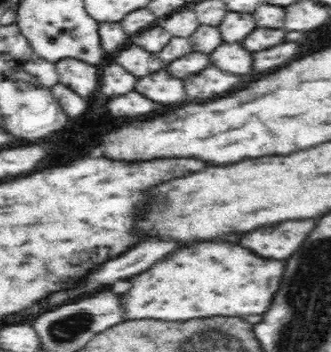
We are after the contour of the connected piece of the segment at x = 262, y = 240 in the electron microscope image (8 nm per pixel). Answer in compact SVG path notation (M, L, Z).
M297 220L287 224L277 224L271 228L259 228L247 236L239 236L239 246L249 248L253 254L269 260L287 260L309 232L315 228L313 220Z

